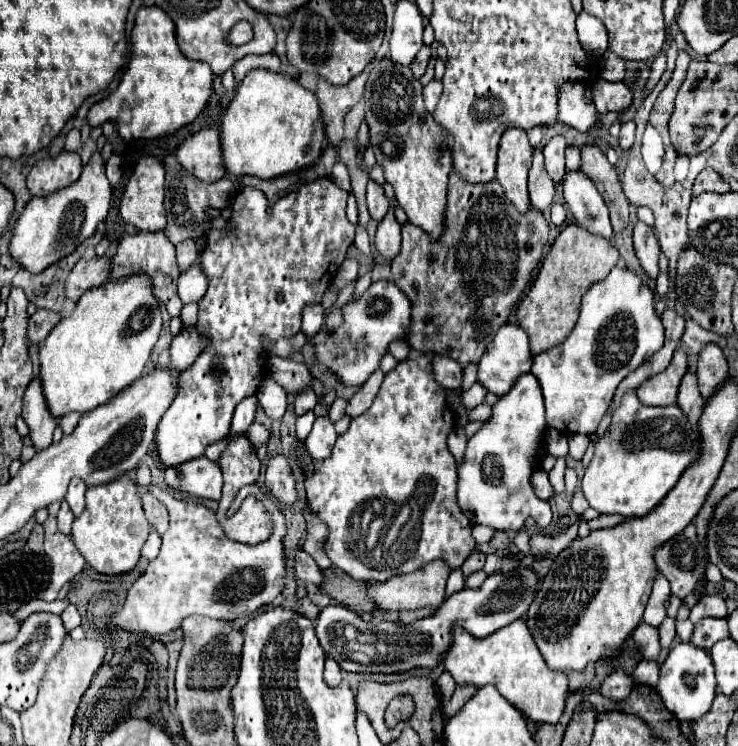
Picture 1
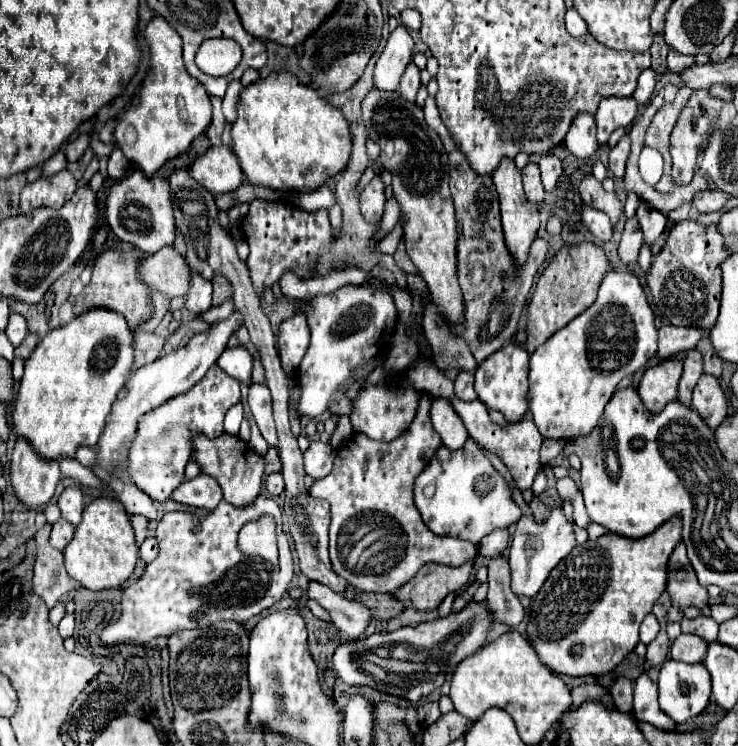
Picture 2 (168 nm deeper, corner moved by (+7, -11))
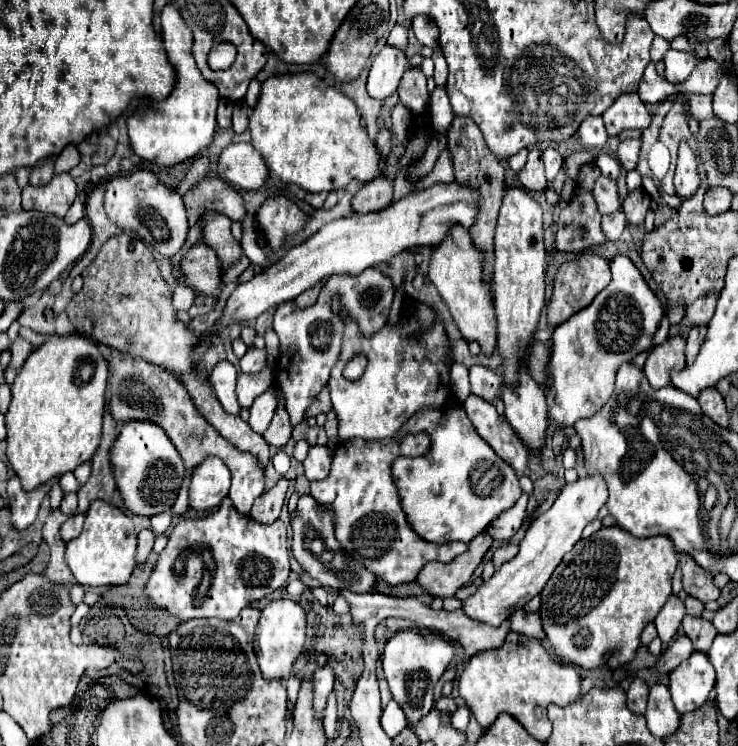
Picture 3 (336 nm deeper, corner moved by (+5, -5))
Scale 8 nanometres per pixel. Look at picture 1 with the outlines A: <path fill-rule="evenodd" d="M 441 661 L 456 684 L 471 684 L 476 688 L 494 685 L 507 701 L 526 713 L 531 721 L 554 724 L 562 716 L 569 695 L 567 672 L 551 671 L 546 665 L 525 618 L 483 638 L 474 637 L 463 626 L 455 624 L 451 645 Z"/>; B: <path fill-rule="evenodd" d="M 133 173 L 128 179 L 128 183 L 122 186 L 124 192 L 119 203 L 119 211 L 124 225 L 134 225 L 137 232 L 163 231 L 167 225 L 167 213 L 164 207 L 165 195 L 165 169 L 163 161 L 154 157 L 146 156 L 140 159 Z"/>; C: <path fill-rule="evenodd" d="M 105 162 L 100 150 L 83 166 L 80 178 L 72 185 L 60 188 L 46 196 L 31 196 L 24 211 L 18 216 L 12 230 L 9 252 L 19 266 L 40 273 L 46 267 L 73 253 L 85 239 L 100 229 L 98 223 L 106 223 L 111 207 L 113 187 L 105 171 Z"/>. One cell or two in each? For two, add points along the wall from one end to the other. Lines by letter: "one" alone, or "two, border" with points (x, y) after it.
A: one
B: one
C: one

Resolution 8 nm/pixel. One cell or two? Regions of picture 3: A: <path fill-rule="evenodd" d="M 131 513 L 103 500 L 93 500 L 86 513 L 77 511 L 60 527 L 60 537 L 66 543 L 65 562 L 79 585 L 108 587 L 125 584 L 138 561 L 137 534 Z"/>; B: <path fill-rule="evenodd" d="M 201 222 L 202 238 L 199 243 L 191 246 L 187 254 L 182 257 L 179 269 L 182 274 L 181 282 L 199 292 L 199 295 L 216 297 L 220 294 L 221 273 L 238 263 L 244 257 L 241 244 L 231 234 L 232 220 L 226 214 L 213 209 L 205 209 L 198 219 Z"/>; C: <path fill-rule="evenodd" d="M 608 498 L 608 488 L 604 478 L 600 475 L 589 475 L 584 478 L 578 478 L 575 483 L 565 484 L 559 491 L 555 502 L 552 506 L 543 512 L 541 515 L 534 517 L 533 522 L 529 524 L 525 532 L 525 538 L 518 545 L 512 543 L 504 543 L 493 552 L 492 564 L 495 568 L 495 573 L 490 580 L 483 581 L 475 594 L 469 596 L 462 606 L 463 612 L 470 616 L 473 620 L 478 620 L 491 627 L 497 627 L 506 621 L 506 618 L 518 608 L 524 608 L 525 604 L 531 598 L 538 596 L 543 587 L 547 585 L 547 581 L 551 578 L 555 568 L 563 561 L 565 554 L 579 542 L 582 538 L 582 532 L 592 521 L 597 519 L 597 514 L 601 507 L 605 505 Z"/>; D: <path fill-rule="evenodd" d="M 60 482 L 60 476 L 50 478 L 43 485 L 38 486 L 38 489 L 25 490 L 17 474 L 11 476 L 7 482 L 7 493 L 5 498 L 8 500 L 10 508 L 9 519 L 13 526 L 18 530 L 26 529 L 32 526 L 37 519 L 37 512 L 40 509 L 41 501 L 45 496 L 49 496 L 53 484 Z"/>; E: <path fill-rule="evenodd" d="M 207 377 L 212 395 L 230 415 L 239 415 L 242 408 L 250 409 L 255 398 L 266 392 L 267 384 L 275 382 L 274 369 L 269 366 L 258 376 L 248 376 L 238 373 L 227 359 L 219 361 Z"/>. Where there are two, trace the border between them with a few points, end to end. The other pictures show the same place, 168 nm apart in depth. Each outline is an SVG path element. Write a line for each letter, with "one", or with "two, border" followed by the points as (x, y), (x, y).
A: two, border (85, 513), (80, 532), (65, 542)
B: two, border (202, 240), (202, 243), (218, 259), (219, 267), (222, 270)
C: two, border (518, 545), (516, 553), (495, 570)
D: one
E: two, border (238, 373), (235, 384), (235, 397), (241, 409)

